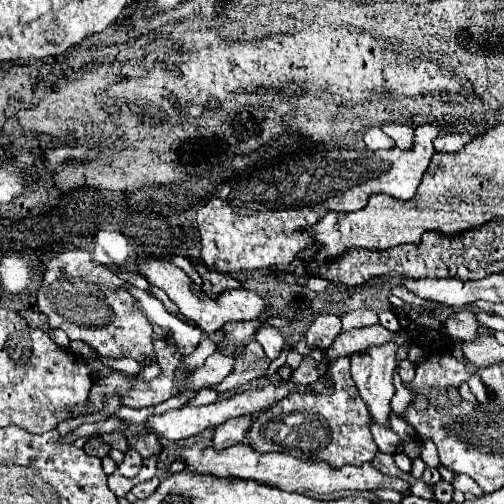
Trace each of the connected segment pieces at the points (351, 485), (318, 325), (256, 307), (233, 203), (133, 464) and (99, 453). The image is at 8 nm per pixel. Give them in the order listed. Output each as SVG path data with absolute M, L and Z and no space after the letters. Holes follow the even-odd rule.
M192 445L182 451L182 457L186 459L186 465L190 471L196 473L212 473L218 477L240 477L240 479L254 479L258 483L274 485L284 491L294 493L316 493L316 495L330 495L334 491L342 489L356 489L356 491L374 491L374 489L396 489L400 493L408 493L410 485L404 479L388 477L380 473L372 463L362 465L344 465L338 469L328 467L328 463L322 461L308 461L308 459L296 459L286 453L258 453L248 445L232 445L224 451L214 451L212 447L200 449L198 445Z
M320 315L306 331L306 343L312 349L328 349L340 335L340 319L336 315Z
M154 259L154 261L142 261L140 263L140 271L142 275L148 279L150 285L156 285L160 287L180 309L180 313L194 321L206 335L218 331L224 323L228 321L250 321L250 319L256 319L260 317L260 313L264 313L270 305L256 293L256 291L248 291L248 289L236 289L236 291L224 291L218 299L208 299L204 293L198 295L194 289L192 289L192 281L190 277L180 269L176 267L174 263L168 263L168 261L160 261L160 259Z
M420 125L416 129L412 151L402 151L398 147L388 151L332 147L318 153L304 153L302 159L292 159L288 165L280 165L278 169L264 173L260 179L222 187L198 209L196 221L202 245L202 265L218 273L288 265L308 247L306 237L296 231L318 223L326 211L358 211L374 193L412 199L412 193L434 155L432 139L442 131L446 129ZM310 189L312 195L308 195Z
M130 449L126 455L124 455L124 461L118 465L118 471L124 475L124 477L136 477L142 469L142 457L138 455L138 451Z
M94 437L94 439L88 439L86 441L86 445L84 445L84 451L88 453L88 455L94 455L94 457L106 457L108 455L108 451L110 451L110 445L108 443L104 443L104 439L102 437Z

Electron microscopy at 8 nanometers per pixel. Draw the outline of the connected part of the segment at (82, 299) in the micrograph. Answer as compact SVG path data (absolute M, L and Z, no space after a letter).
M65 251L54 259L54 263L44 265L44 279L38 289L38 305L40 311L48 317L50 327L60 327L68 333L70 339L80 339L86 345L90 345L100 357L104 359L120 359L120 357L132 357L142 365L154 365L156 353L154 353L154 329L148 323L148 319L138 311L134 297L128 293L126 283L116 275L120 267L116 267L112 261L104 267L104 263L94 263L94 255L86 251Z

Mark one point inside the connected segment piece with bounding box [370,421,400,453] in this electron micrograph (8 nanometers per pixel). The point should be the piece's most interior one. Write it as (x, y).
(386, 439)

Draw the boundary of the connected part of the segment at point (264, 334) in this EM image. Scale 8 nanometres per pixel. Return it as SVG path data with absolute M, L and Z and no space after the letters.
M272 326L257 329L256 333L254 333L254 339L262 345L264 353L266 353L272 361L280 355L280 351L282 351L282 347L284 347L284 337L280 335L277 328Z

